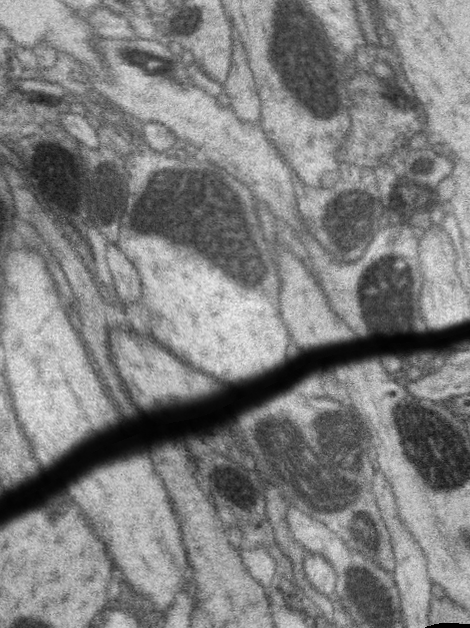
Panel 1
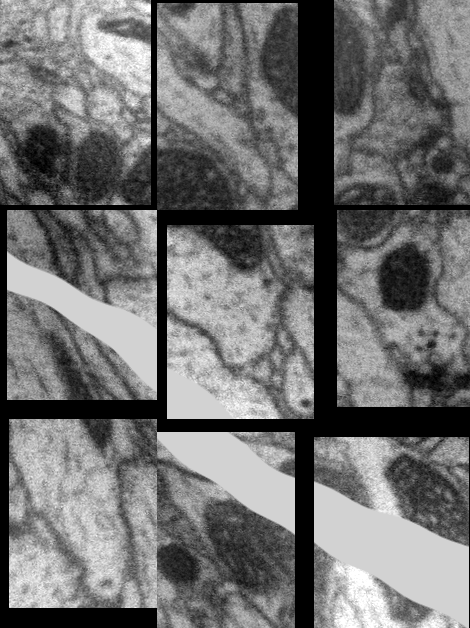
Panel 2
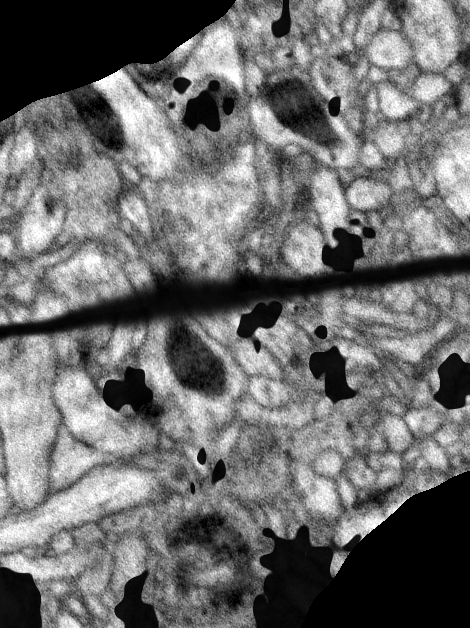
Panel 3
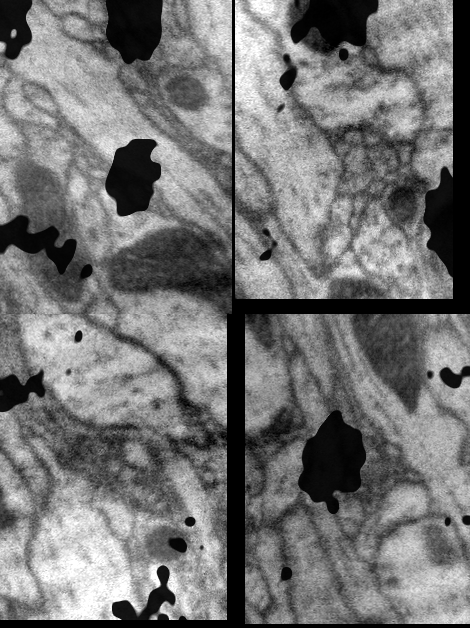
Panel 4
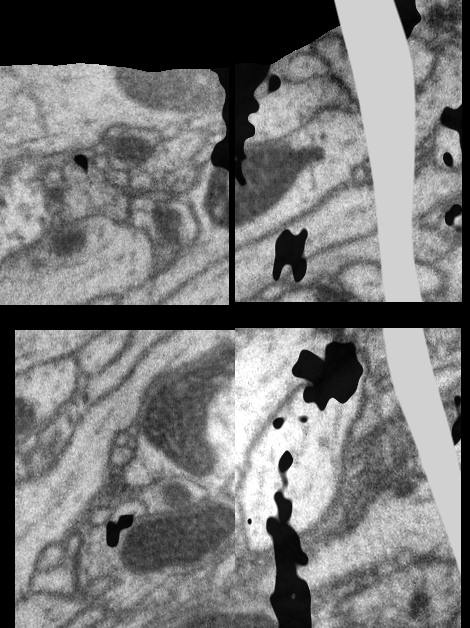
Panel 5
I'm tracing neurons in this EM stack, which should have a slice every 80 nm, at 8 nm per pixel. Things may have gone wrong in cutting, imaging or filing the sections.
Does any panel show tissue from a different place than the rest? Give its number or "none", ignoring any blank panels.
3

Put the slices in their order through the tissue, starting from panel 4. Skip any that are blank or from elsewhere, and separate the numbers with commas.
4, 5, 1, 2

